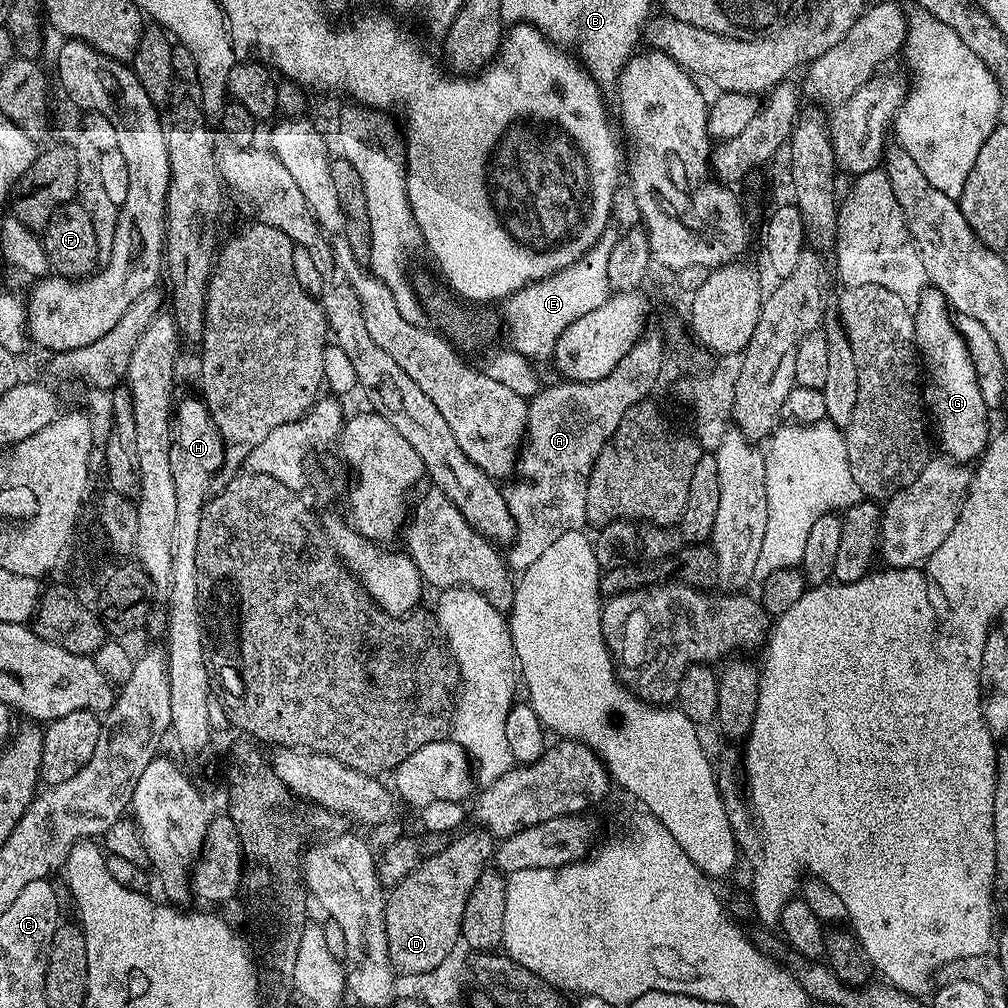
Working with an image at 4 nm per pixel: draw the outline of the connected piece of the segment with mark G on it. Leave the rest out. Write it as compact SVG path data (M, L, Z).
M933 286L925 287L920 296L918 306L914 310L916 317L916 350L922 361L922 395L927 411L934 421L934 432L940 435L940 444L945 448L947 455L954 461L976 462L983 457L985 448L990 443L990 431L988 432L988 416L990 409L984 405L982 390L978 390L978 378L974 370L974 362L970 358L970 350L966 342L960 336L953 317L950 315L950 305L944 295Z

